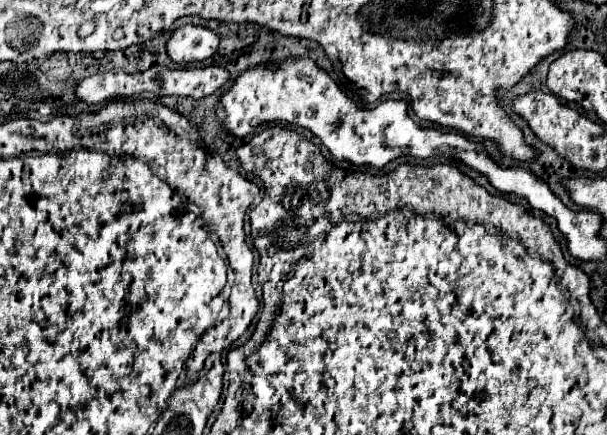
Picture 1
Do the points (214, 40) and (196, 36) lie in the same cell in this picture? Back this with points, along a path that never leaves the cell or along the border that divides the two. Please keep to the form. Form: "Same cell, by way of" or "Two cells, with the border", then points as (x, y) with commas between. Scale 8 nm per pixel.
Same cell, by way of (206, 36)

